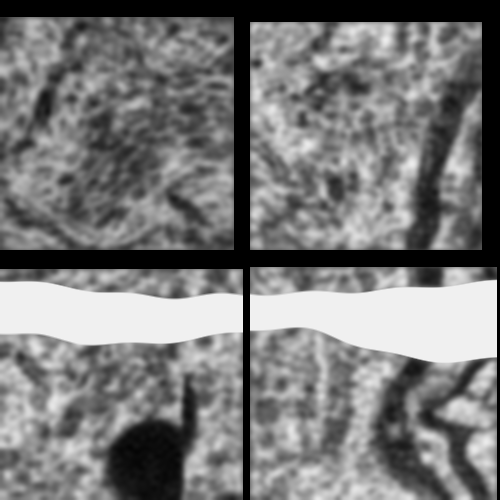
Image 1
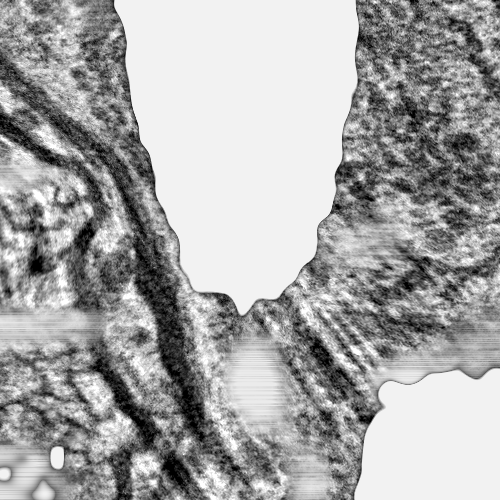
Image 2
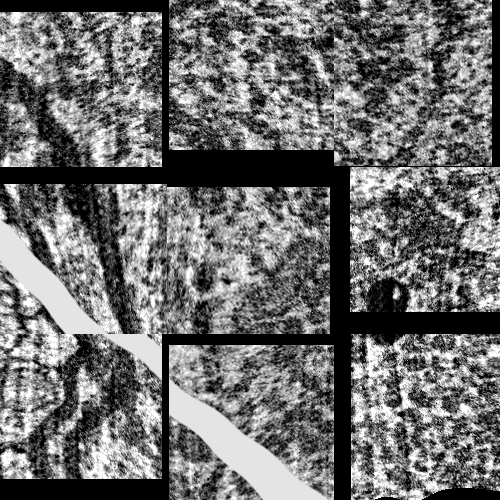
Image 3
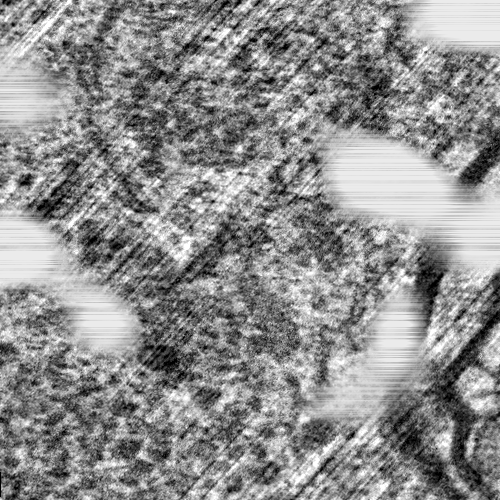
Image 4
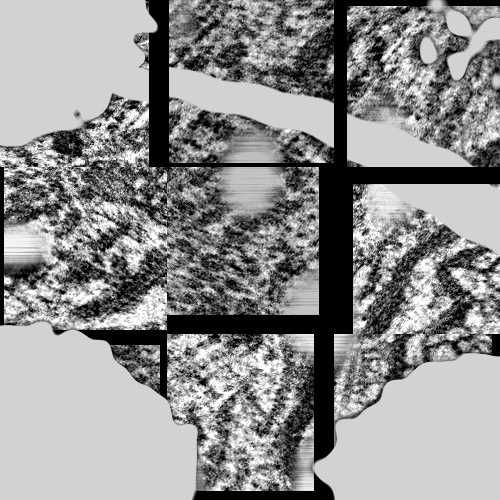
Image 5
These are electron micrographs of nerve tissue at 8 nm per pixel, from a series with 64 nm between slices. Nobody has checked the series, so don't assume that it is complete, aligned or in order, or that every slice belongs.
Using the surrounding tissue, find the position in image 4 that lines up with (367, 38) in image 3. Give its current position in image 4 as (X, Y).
(156, 88)

